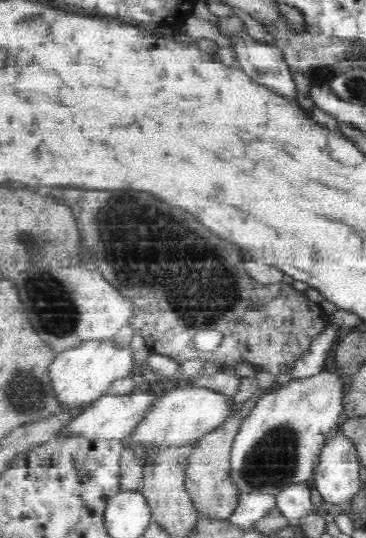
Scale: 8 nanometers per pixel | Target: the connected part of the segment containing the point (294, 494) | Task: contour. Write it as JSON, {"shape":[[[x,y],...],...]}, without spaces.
{"shape":[[[307,480],[283,486],[275,495],[275,505],[292,522],[314,511],[312,489]]]}

